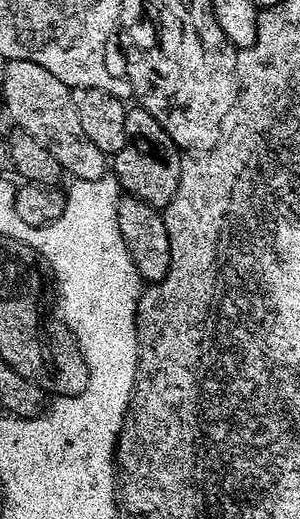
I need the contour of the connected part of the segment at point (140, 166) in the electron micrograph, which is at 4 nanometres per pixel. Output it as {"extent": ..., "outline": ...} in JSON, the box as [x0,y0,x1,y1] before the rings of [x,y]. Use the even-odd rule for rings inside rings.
{"extent":[111,107,184,209],"outline":[[[130,107],[125,116],[125,145],[113,156],[111,168],[120,187],[130,196],[139,198],[155,209],[165,208],[177,192],[184,159],[174,140],[143,107]]]}

